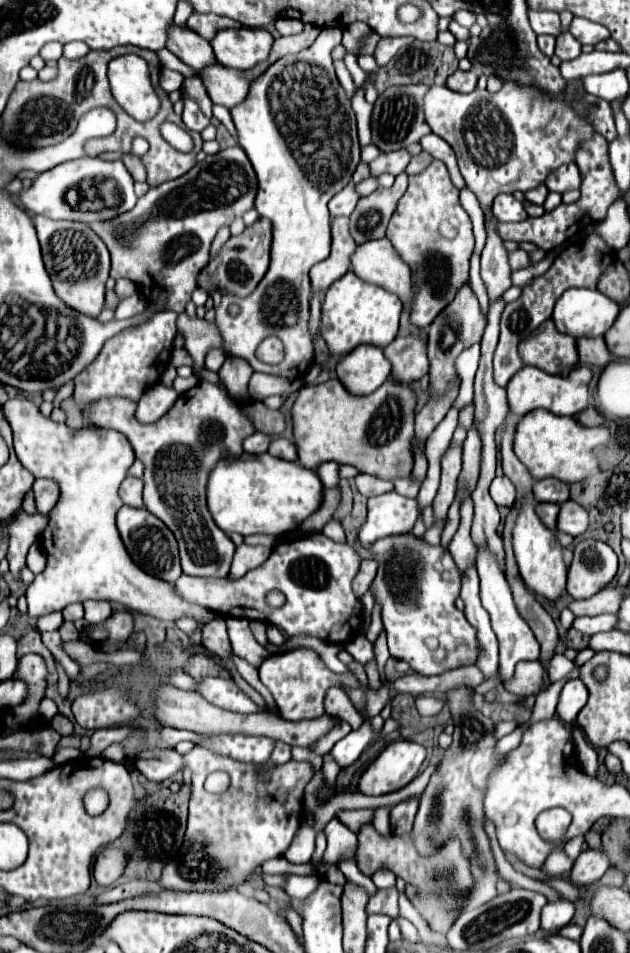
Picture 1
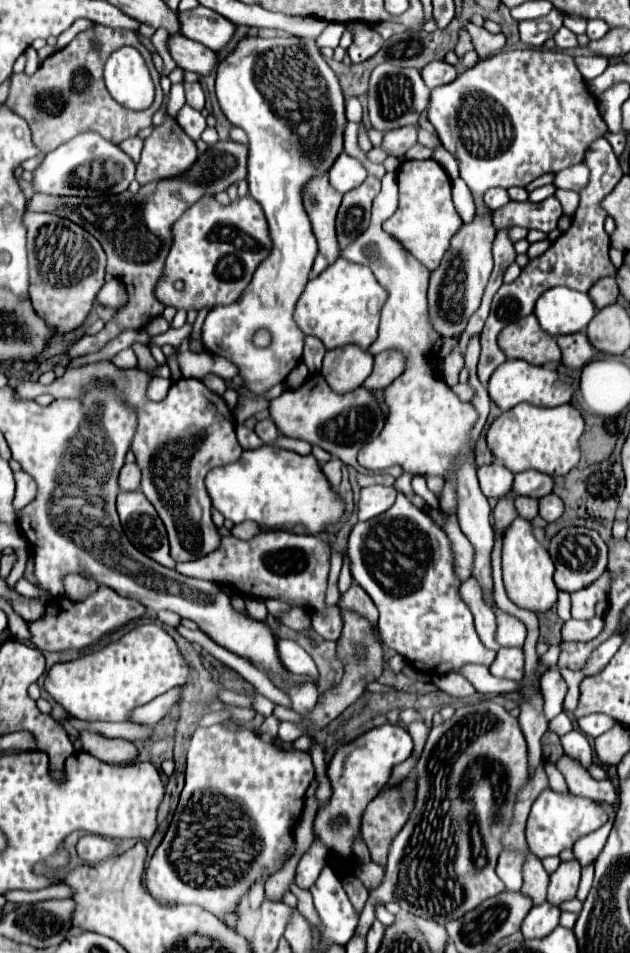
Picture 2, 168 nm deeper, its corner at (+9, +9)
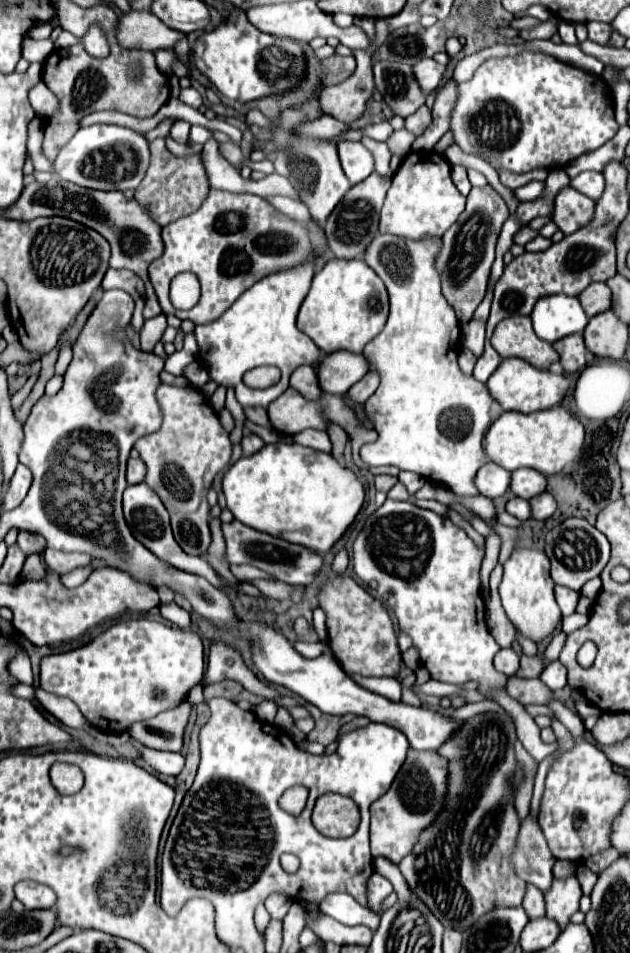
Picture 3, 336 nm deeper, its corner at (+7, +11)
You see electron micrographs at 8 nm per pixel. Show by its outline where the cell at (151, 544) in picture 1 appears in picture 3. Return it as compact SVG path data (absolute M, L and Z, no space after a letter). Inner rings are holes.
M137 484L137 486L127 486L127 490L123 492L123 512L125 512L125 520L133 532L133 536L145 546L149 548L157 558L169 562L175 568L181 568L185 572L197 574L197 576L205 576L213 586L217 588L225 588L223 580L219 578L217 570L205 560L205 558L197 558L197 556L189 556L181 550L181 546L175 542L173 534L171 534L171 526L169 526L169 514L163 506L163 502L159 500L159 496L145 484Z

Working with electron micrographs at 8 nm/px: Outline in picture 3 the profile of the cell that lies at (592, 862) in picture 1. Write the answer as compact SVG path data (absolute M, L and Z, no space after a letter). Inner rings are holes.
M575 874L553 880L549 892L545 892L545 904L547 904L547 916L557 920L561 928L569 924L569 916L579 910L579 898L581 898L581 886Z

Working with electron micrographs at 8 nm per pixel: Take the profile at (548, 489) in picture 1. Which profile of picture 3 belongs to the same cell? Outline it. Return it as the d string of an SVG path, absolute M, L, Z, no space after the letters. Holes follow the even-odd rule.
M521 468L515 470L511 476L511 490L515 496L531 500L533 496L539 496L547 488L547 476L543 476L537 470L531 468Z

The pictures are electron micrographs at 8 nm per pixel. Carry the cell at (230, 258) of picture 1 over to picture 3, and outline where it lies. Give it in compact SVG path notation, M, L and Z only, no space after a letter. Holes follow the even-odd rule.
M209 190L209 196L205 198L205 202L201 204L201 208L193 214L187 214L167 226L163 226L163 242L165 242L165 252L161 258L153 260L153 264L149 266L149 278L151 284L157 292L159 304L163 308L165 314L175 314L181 320L191 320L195 324L207 324L213 322L215 318L219 318L247 288L251 288L257 280L261 280L263 276L277 272L277 270L285 270L291 268L299 262L305 260L305 256L309 256L309 252L313 252L313 246L309 242L307 230L303 224L291 220L289 216L281 214L277 208L273 208L265 198L259 198L255 194L231 194L225 190ZM179 272L193 272L199 282L201 282L201 300L195 308L183 312L183 310L175 310L171 306L169 300L169 282L175 274Z

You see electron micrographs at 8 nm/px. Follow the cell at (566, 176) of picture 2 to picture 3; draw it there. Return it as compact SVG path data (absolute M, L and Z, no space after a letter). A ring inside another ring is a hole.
M581 172L579 176L571 178L569 184L593 200L597 200L605 188L605 180L601 172Z

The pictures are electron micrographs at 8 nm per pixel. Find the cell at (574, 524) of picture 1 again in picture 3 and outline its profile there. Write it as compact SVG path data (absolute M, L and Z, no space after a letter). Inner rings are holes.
M543 492L541 496L535 496L533 500L529 500L529 504L531 504L531 516L535 520L547 520L557 510L557 502L549 492Z

